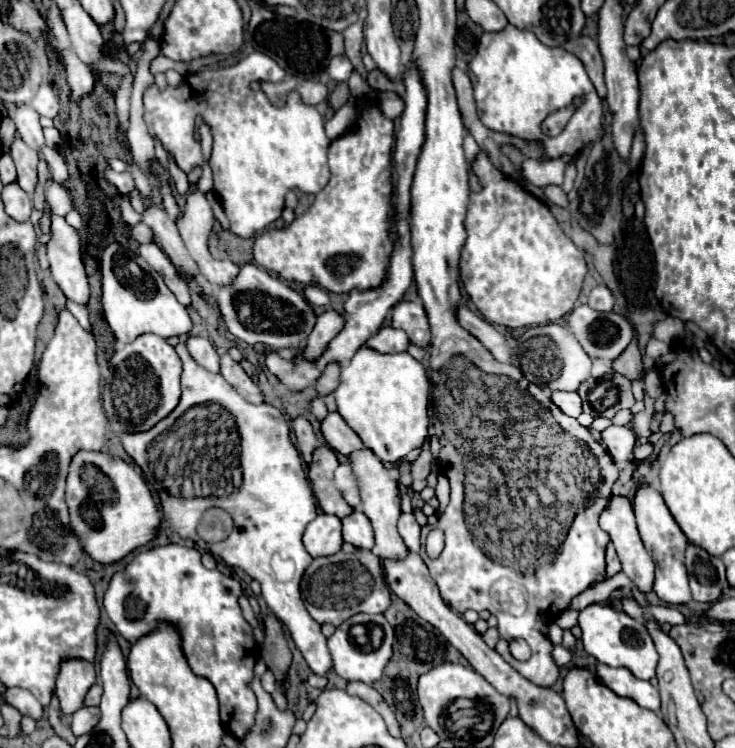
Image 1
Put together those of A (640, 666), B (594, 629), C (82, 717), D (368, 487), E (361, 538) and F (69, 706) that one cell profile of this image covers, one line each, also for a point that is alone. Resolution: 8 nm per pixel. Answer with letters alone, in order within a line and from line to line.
A B
C
D
E
F

